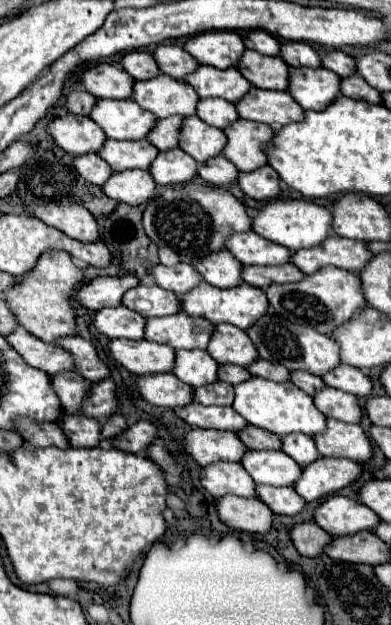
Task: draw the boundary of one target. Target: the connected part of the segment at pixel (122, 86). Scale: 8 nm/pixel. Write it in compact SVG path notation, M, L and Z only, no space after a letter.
M94 64L80 72L82 86L96 98L130 98L132 76L116 64Z

